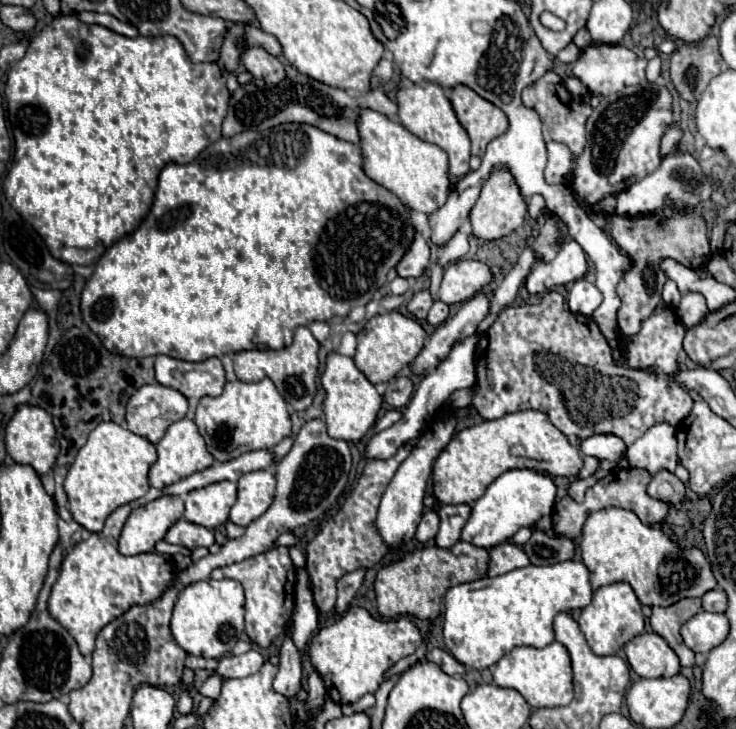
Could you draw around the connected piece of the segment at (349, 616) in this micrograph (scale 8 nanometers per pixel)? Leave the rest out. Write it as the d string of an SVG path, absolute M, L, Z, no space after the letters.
M349 606L339 620L321 628L309 642L309 660L325 682L333 702L351 704L361 696L375 692L383 682L391 656L407 656L421 644L421 632L407 618L377 620L365 608Z

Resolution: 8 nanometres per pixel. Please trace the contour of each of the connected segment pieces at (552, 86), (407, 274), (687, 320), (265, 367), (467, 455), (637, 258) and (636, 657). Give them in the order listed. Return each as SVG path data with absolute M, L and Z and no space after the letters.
M549 70L549 72L545 72L537 82L529 84L529 86L523 90L521 100L523 100L523 106L535 110L535 112L541 116L545 142L555 140L555 142L567 144L569 150L573 152L573 162L575 162L577 156L581 154L581 150L585 150L585 122L587 122L589 114L593 112L593 108L591 108L589 104L585 104L585 102L579 102L579 104L577 104L575 100L571 100L571 102L565 104L565 102L559 98L559 94L569 94L569 92L567 92L567 88L565 88L565 84L563 84L563 78L561 78L557 72Z
M417 232L413 236L413 246L409 246L405 258L401 258L401 262L397 264L397 274L403 278L419 278L425 272L427 264L429 264L429 244L421 236L421 232Z
M685 292L681 296L681 302L679 302L677 310L679 310L681 322L685 326L689 326L689 328L695 326L695 324L699 324L705 318L705 314L709 312L707 304L705 304L705 298L699 292Z
M299 326L293 334L291 346L285 346L281 350L243 350L233 356L235 374L243 382L259 382L265 376L273 380L279 394L287 400L287 404L293 406L293 410L305 410L311 406L315 396L315 376L319 368L317 360L319 342L313 338L309 328Z
M513 412L499 420L483 420L481 424L469 426L445 446L433 464L433 494L441 504L471 504L485 494L497 476L515 468L517 458L531 458L545 464L531 468L545 470L551 476L575 478L583 468L579 450L569 444L565 434L557 430L543 412Z
M665 210L669 216L669 222L665 226L659 226L657 216L641 216L641 218L623 218L617 214L607 216L607 232L615 238L621 250L625 250L631 260L633 268L627 272L619 286L617 294L623 302L619 310L619 330L623 336L633 336L641 330L641 322L653 314L653 310L661 304L661 290L667 280L667 276L659 268L659 260L669 256L689 268L701 268L705 266L711 258L709 250L709 238L707 238L707 226L703 218L697 218L693 212L683 212L683 214L671 214Z
M643 632L629 640L625 644L625 656L641 678L669 678L681 670L673 648L655 632Z

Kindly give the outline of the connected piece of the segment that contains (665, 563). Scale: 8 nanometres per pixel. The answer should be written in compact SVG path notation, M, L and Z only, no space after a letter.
M605 508L593 512L585 520L577 548L591 572L593 590L627 580L645 606L671 606L687 596L699 598L717 586L701 550L681 550L659 528L643 524L631 510Z

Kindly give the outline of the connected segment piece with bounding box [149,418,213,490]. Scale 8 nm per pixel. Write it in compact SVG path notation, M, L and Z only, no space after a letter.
M183 418L183 420L173 422L167 428L165 436L161 438L161 442L157 444L157 462L153 464L153 470L149 470L149 484L153 484L155 488L161 490L165 486L175 484L181 478L187 478L193 472L199 472L199 470L209 468L211 464L213 464L213 456L207 452L205 440L197 432L195 422L189 420L189 418Z

